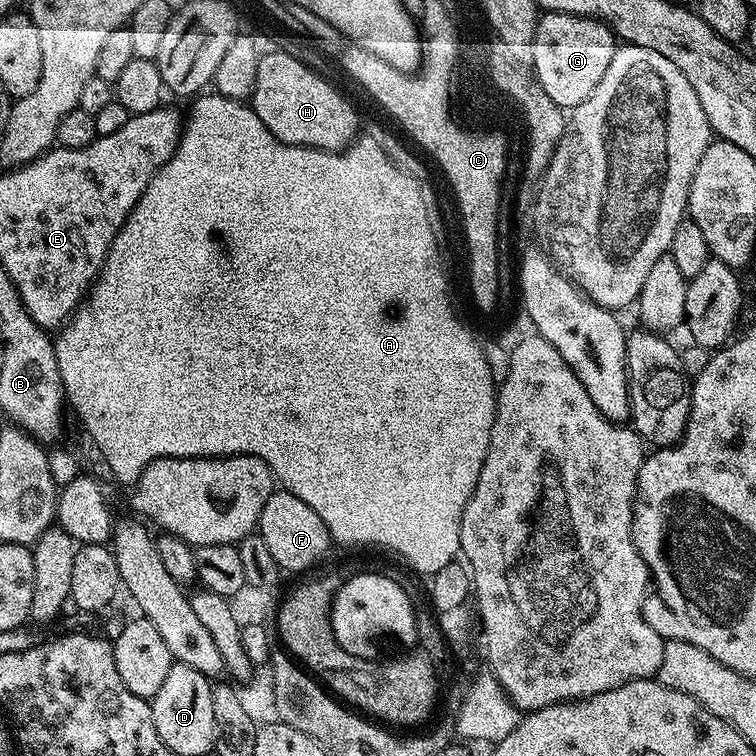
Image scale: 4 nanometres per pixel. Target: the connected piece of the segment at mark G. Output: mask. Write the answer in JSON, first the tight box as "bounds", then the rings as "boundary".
{"bounds":[530,11,617,110],"boundary":[[[545,11],[536,21],[530,68],[550,99],[558,107],[571,110],[590,98],[590,90],[602,82],[602,74],[606,74],[606,66],[610,66],[617,47],[617,37],[603,20]]]}

